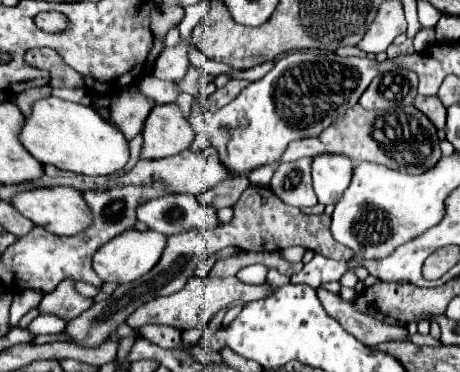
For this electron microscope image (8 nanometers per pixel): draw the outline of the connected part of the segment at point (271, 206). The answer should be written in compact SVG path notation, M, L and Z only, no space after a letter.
M249 184L249 188L241 194L239 202L233 206L233 210L235 210L233 220L215 230L187 230L187 232L169 236L163 256L155 264L155 268L151 268L145 276L141 276L131 284L117 286L109 300L95 302L81 316L69 320L63 334L69 336L73 344L79 344L83 348L97 348L111 334L115 334L117 326L123 324L127 316L133 314L139 306L147 304L157 296L169 296L181 290L185 286L185 280L195 274L195 268L201 260L207 260L209 256L217 254L227 246L237 246L239 250L247 250L247 252L281 252L291 246L303 246L307 250L313 250L315 254L323 254L333 260L349 260L353 256L349 248L333 240L329 232L331 218L327 214L319 214L319 216L303 214L299 208L287 206L281 198L277 198L271 188Z

